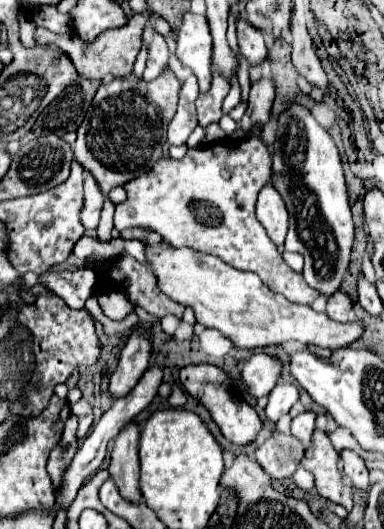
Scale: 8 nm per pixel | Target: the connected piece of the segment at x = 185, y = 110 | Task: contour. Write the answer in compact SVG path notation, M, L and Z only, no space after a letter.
M191 75L181 91L179 91L179 105L177 113L167 129L167 143L165 145L183 145L191 131L197 127L197 117L195 117L195 99L199 95L199 87L195 77Z

